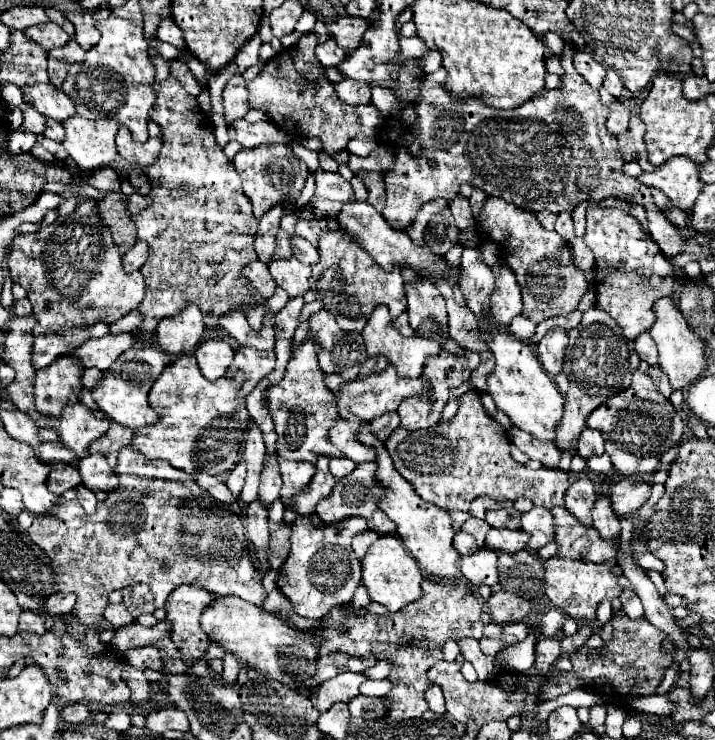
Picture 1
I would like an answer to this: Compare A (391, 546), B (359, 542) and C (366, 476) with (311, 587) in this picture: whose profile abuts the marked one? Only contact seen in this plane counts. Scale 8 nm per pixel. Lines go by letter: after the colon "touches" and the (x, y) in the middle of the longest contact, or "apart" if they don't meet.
A: touches (361, 571)
B: touches (353, 550)
C: touches (350, 517)

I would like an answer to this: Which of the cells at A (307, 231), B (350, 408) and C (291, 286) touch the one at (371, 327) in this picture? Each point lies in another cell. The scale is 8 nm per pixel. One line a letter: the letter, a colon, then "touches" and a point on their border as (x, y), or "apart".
A: apart
B: touches (402, 375)
C: apart

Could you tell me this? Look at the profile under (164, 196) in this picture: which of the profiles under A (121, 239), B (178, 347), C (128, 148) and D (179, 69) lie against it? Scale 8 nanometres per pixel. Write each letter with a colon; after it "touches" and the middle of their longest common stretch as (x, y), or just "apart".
A: touches (135, 226)
B: touches (179, 314)
C: touches (161, 145)
D: touches (183, 86)

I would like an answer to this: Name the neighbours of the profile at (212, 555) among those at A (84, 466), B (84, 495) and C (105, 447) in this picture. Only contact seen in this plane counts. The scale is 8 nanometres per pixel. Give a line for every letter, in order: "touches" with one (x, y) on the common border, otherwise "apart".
A: touches (117, 480)
B: touches (83, 507)
C: touches (118, 454)

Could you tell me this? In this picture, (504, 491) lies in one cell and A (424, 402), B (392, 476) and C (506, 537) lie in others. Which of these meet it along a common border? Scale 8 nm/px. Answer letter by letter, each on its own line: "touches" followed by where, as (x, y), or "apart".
A: touches (419, 429)
B: touches (415, 488)
C: apart

